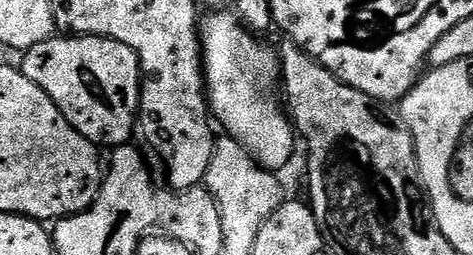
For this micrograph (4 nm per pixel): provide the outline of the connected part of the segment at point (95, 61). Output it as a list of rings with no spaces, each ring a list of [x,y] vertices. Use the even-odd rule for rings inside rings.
[[[53,35],[23,52],[20,59],[24,76],[49,95],[64,119],[93,145],[125,145],[136,133],[142,100],[142,68],[138,53],[123,41],[89,35]]]

